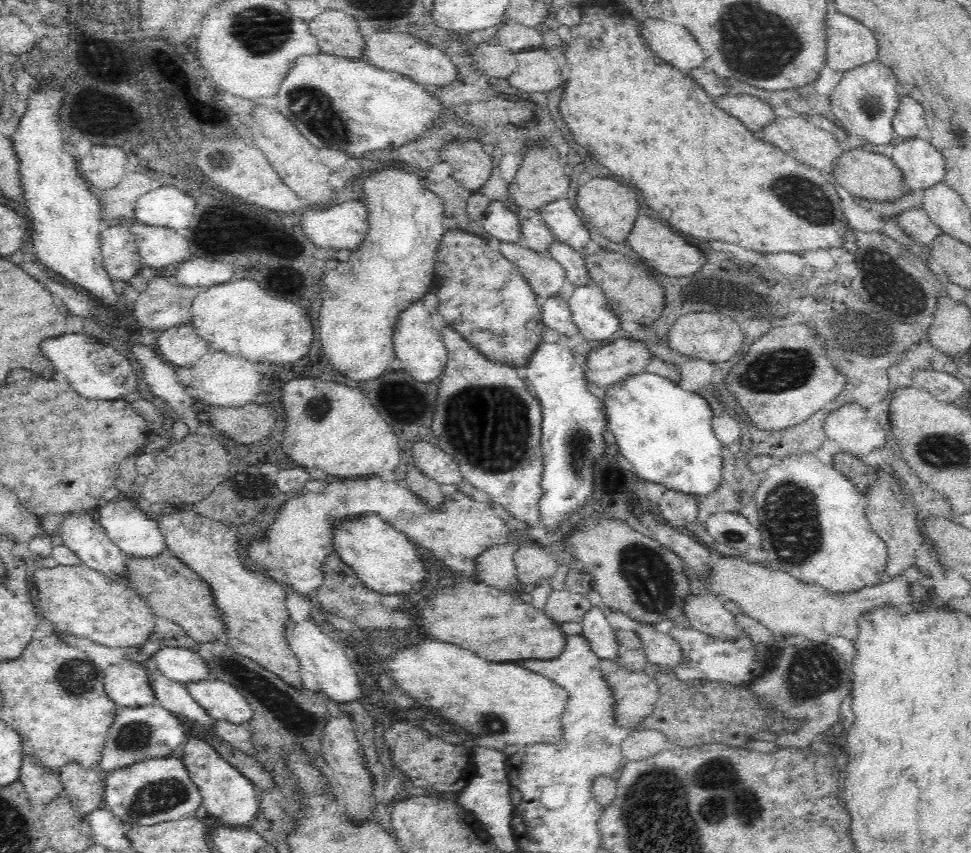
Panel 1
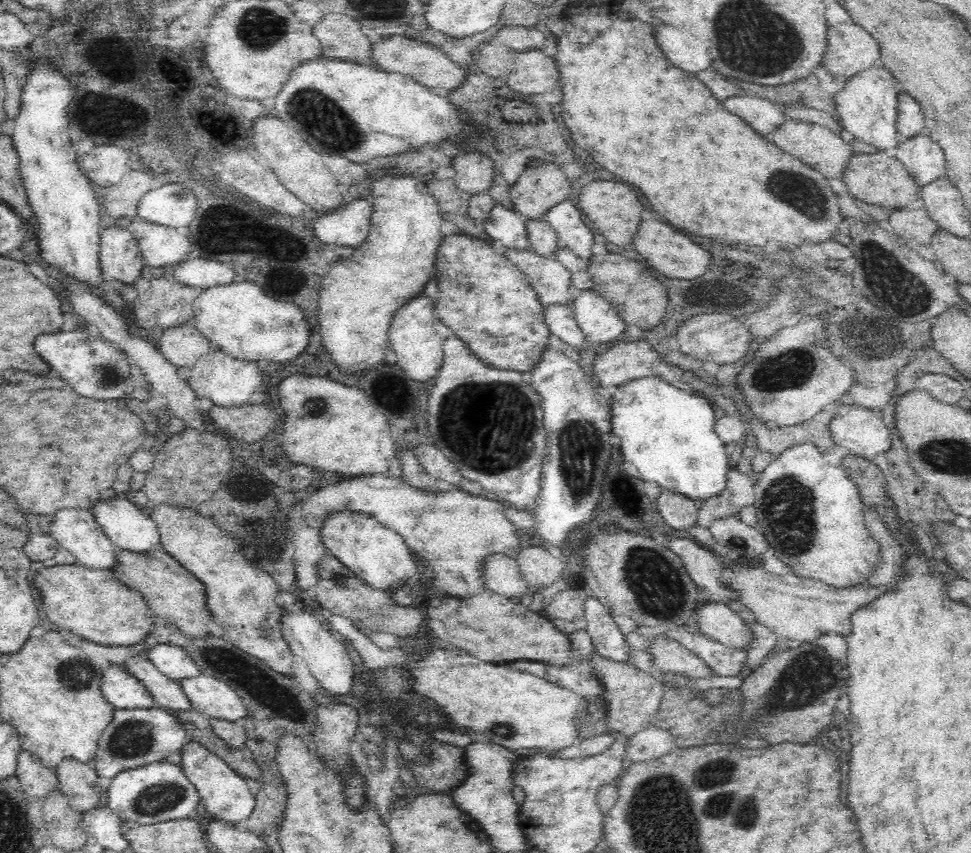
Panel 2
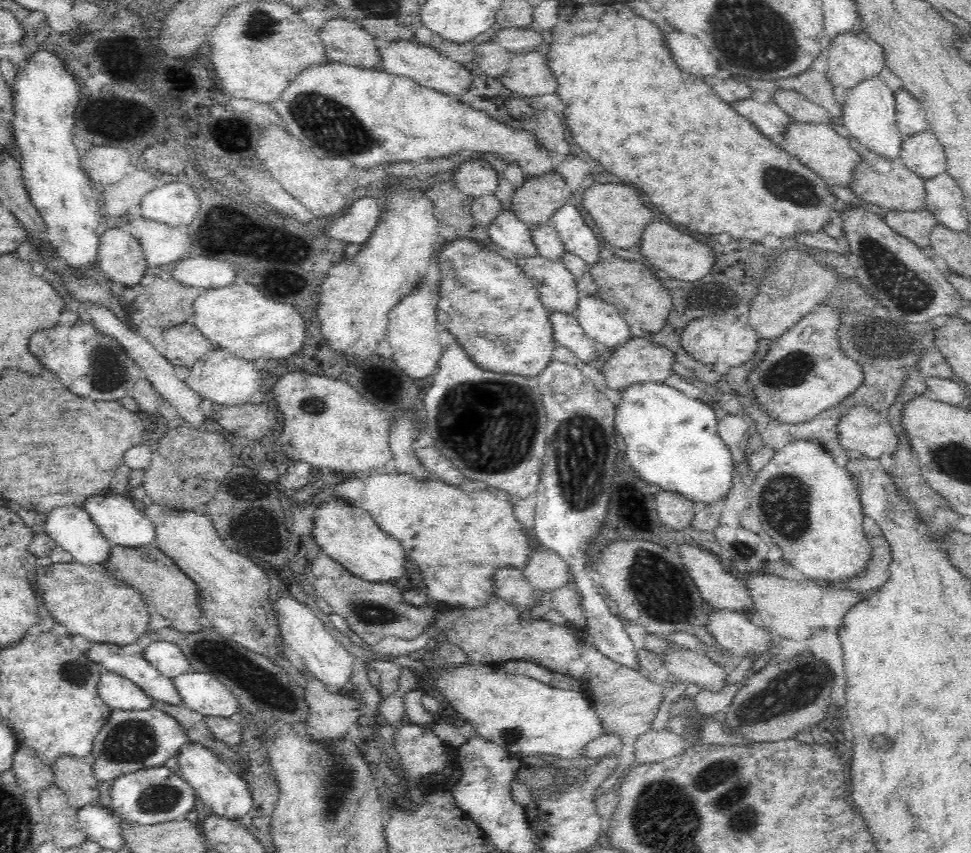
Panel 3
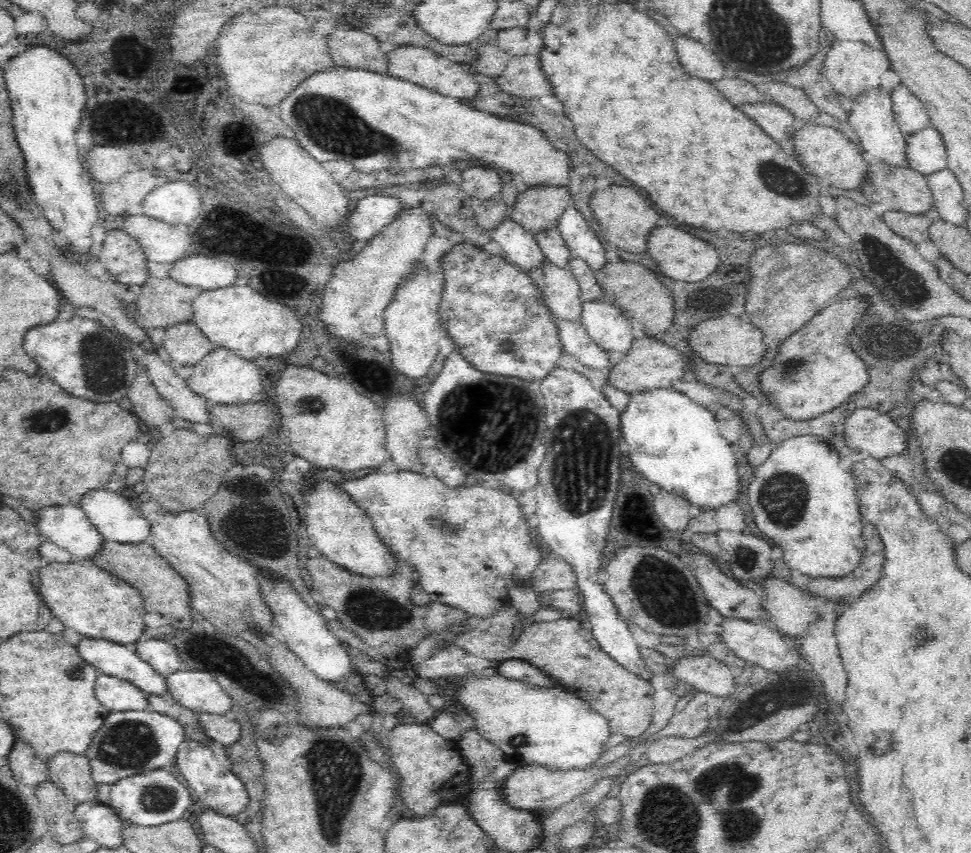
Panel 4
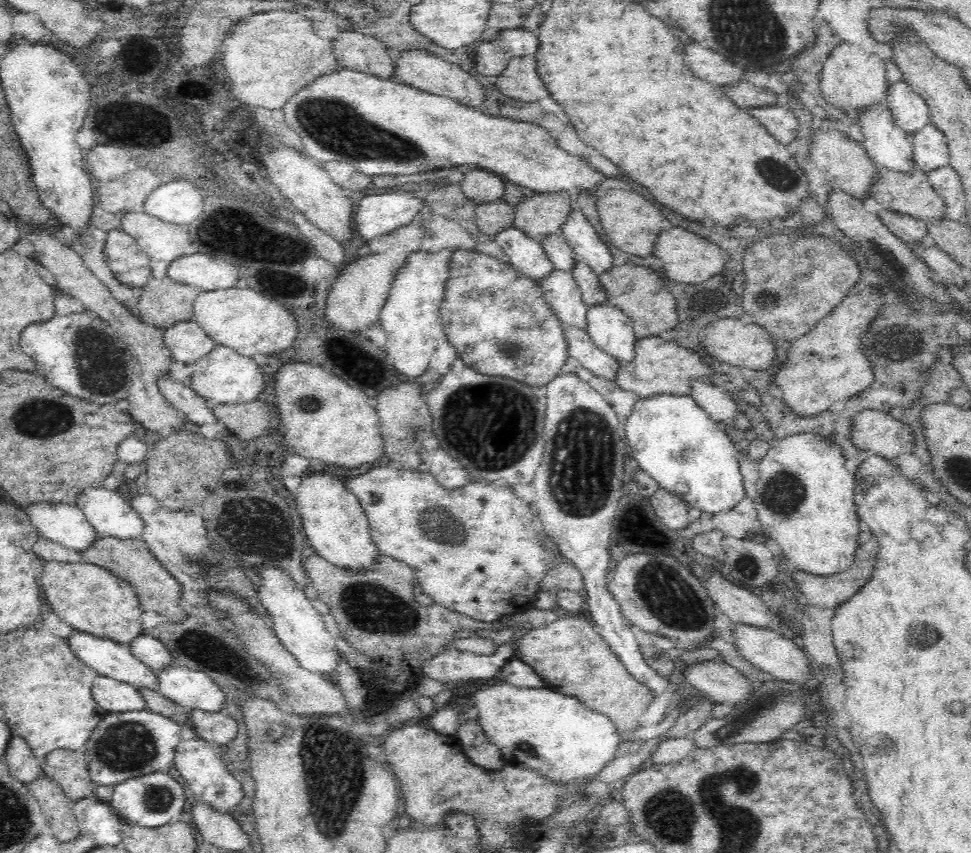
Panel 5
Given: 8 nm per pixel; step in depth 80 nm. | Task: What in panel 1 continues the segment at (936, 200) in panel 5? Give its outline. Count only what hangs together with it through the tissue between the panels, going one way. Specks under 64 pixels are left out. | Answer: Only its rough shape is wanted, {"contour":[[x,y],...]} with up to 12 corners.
{"contour":[[845,147],[829,177],[850,194],[888,202],[906,194],[883,153]]}

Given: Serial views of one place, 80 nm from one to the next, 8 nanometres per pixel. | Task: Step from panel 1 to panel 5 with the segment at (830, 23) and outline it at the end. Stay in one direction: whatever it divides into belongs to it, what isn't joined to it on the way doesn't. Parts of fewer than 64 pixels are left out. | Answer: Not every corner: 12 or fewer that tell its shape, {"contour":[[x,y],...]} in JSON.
{"contour":[[842,41],[820,90],[846,114],[887,98],[886,60]]}

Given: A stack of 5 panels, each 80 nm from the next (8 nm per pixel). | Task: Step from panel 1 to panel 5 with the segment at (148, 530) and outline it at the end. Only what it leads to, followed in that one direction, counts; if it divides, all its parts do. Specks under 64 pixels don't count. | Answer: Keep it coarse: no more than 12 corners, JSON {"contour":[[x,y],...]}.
{"contour":[[87,487],[78,508],[98,538],[140,539],[144,519],[119,492]]}

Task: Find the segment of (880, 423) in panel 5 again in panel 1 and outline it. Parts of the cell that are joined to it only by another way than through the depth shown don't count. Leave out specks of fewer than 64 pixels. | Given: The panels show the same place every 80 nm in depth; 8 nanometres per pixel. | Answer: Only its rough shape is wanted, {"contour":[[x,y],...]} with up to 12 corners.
{"contour":[[857,402],[823,422],[827,438],[858,458],[881,447],[885,428]]}

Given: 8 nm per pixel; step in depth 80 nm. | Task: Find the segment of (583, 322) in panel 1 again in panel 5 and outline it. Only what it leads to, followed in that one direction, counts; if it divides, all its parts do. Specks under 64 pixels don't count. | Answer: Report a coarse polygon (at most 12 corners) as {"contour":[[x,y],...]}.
{"contour":[[587,305],[585,328],[597,348],[627,362],[637,341],[618,307]]}

